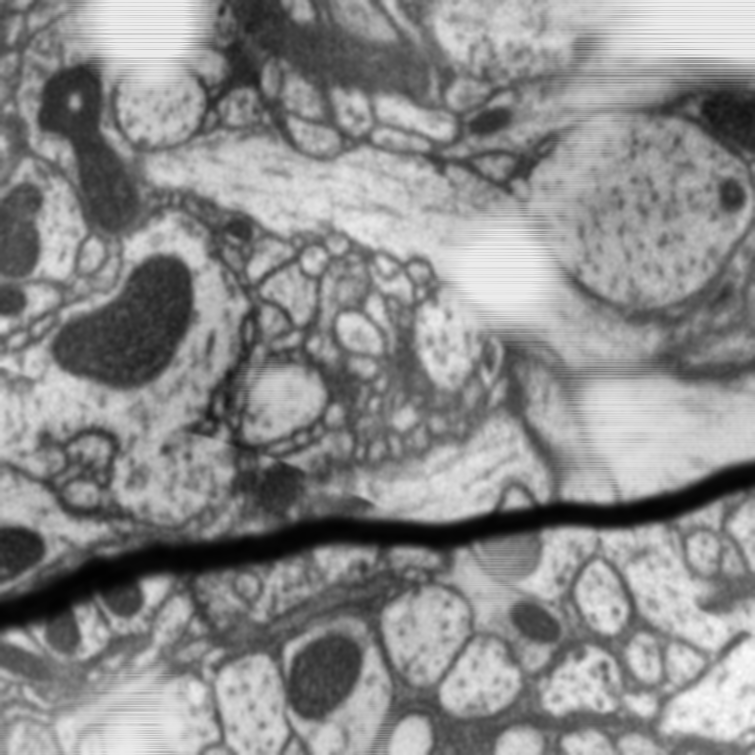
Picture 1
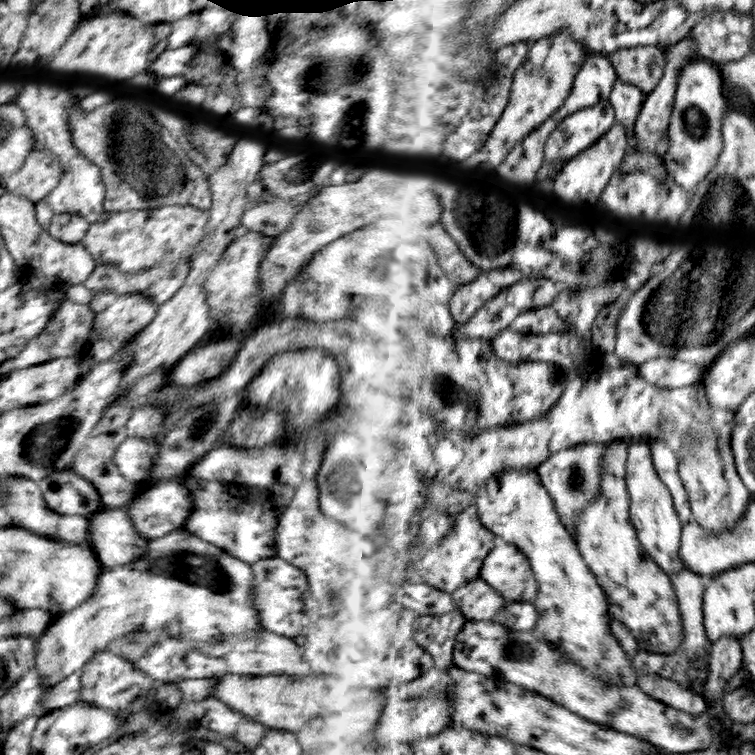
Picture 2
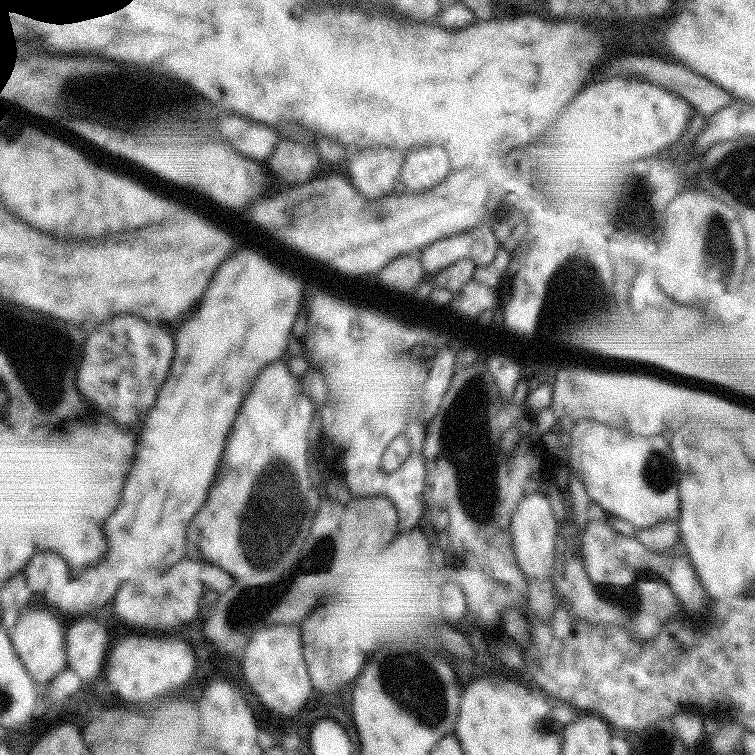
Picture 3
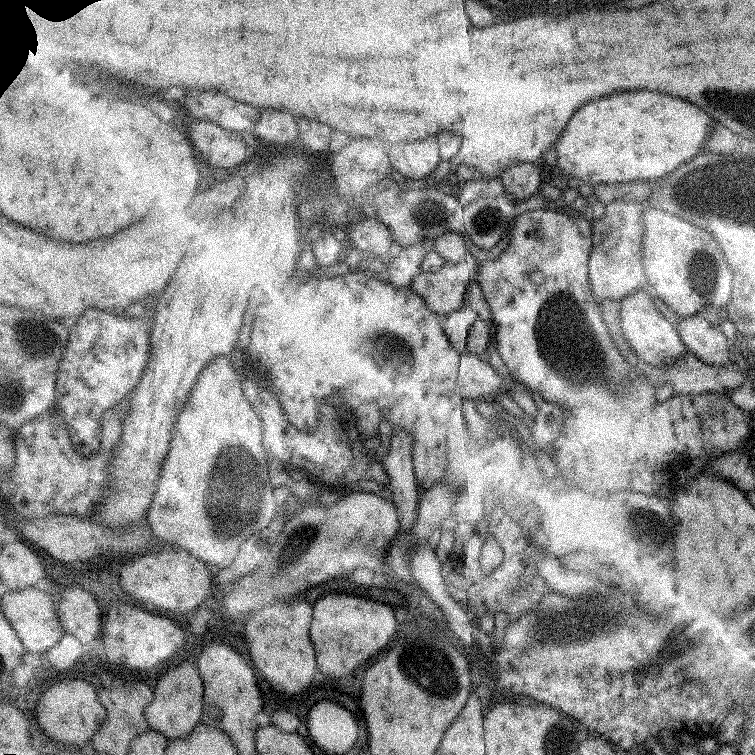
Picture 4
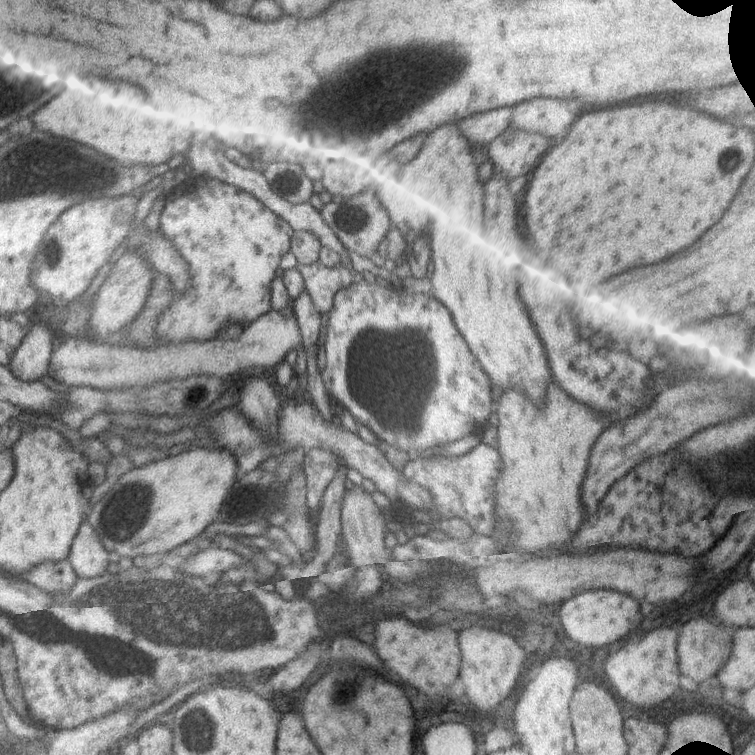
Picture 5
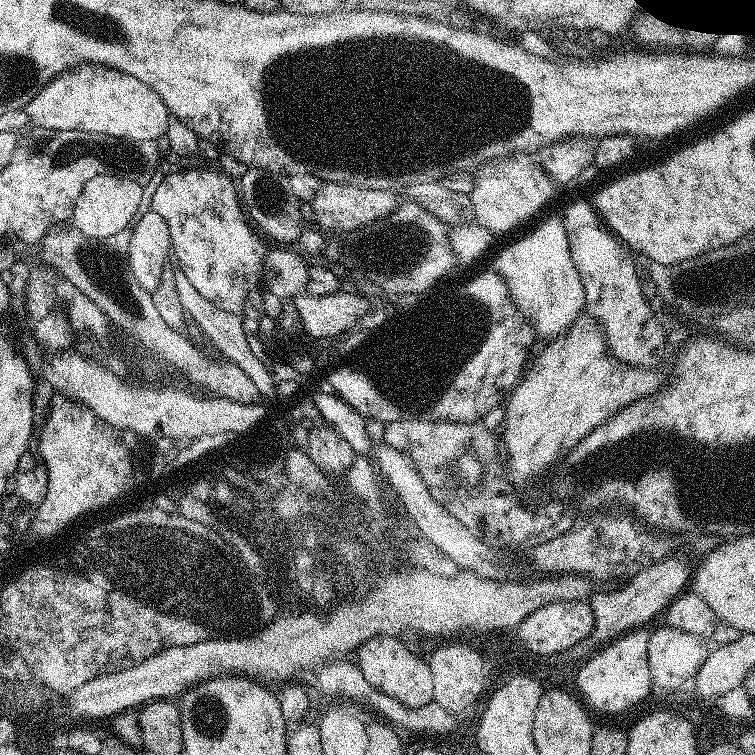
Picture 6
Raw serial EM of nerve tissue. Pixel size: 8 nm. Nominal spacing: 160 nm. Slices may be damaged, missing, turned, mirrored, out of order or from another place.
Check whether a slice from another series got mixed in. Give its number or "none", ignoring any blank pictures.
2

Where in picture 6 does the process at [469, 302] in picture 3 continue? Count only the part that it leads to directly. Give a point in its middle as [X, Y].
[327, 317]

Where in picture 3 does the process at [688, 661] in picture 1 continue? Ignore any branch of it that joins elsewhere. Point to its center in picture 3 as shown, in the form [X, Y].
[41, 645]

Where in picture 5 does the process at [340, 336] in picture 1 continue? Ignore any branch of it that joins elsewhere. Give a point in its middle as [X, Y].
[79, 362]

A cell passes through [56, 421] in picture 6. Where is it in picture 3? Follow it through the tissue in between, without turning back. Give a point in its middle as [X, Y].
[730, 518]

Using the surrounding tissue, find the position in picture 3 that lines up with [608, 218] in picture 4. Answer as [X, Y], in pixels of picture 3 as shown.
[620, 201]

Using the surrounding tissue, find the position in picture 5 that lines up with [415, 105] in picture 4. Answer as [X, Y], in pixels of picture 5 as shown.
[315, 124]

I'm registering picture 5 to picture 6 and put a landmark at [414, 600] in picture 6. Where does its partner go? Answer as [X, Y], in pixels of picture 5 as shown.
[446, 595]

